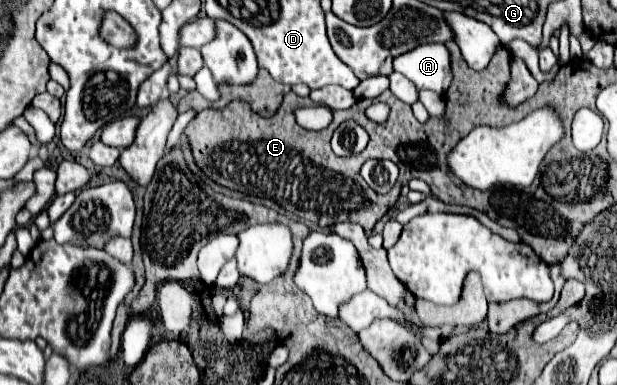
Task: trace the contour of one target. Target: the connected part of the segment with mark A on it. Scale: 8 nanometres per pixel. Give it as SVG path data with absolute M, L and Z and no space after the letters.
M442 43L418 45L394 57L394 71L408 77L418 89L430 89L438 95L442 95L452 81L450 53Z

